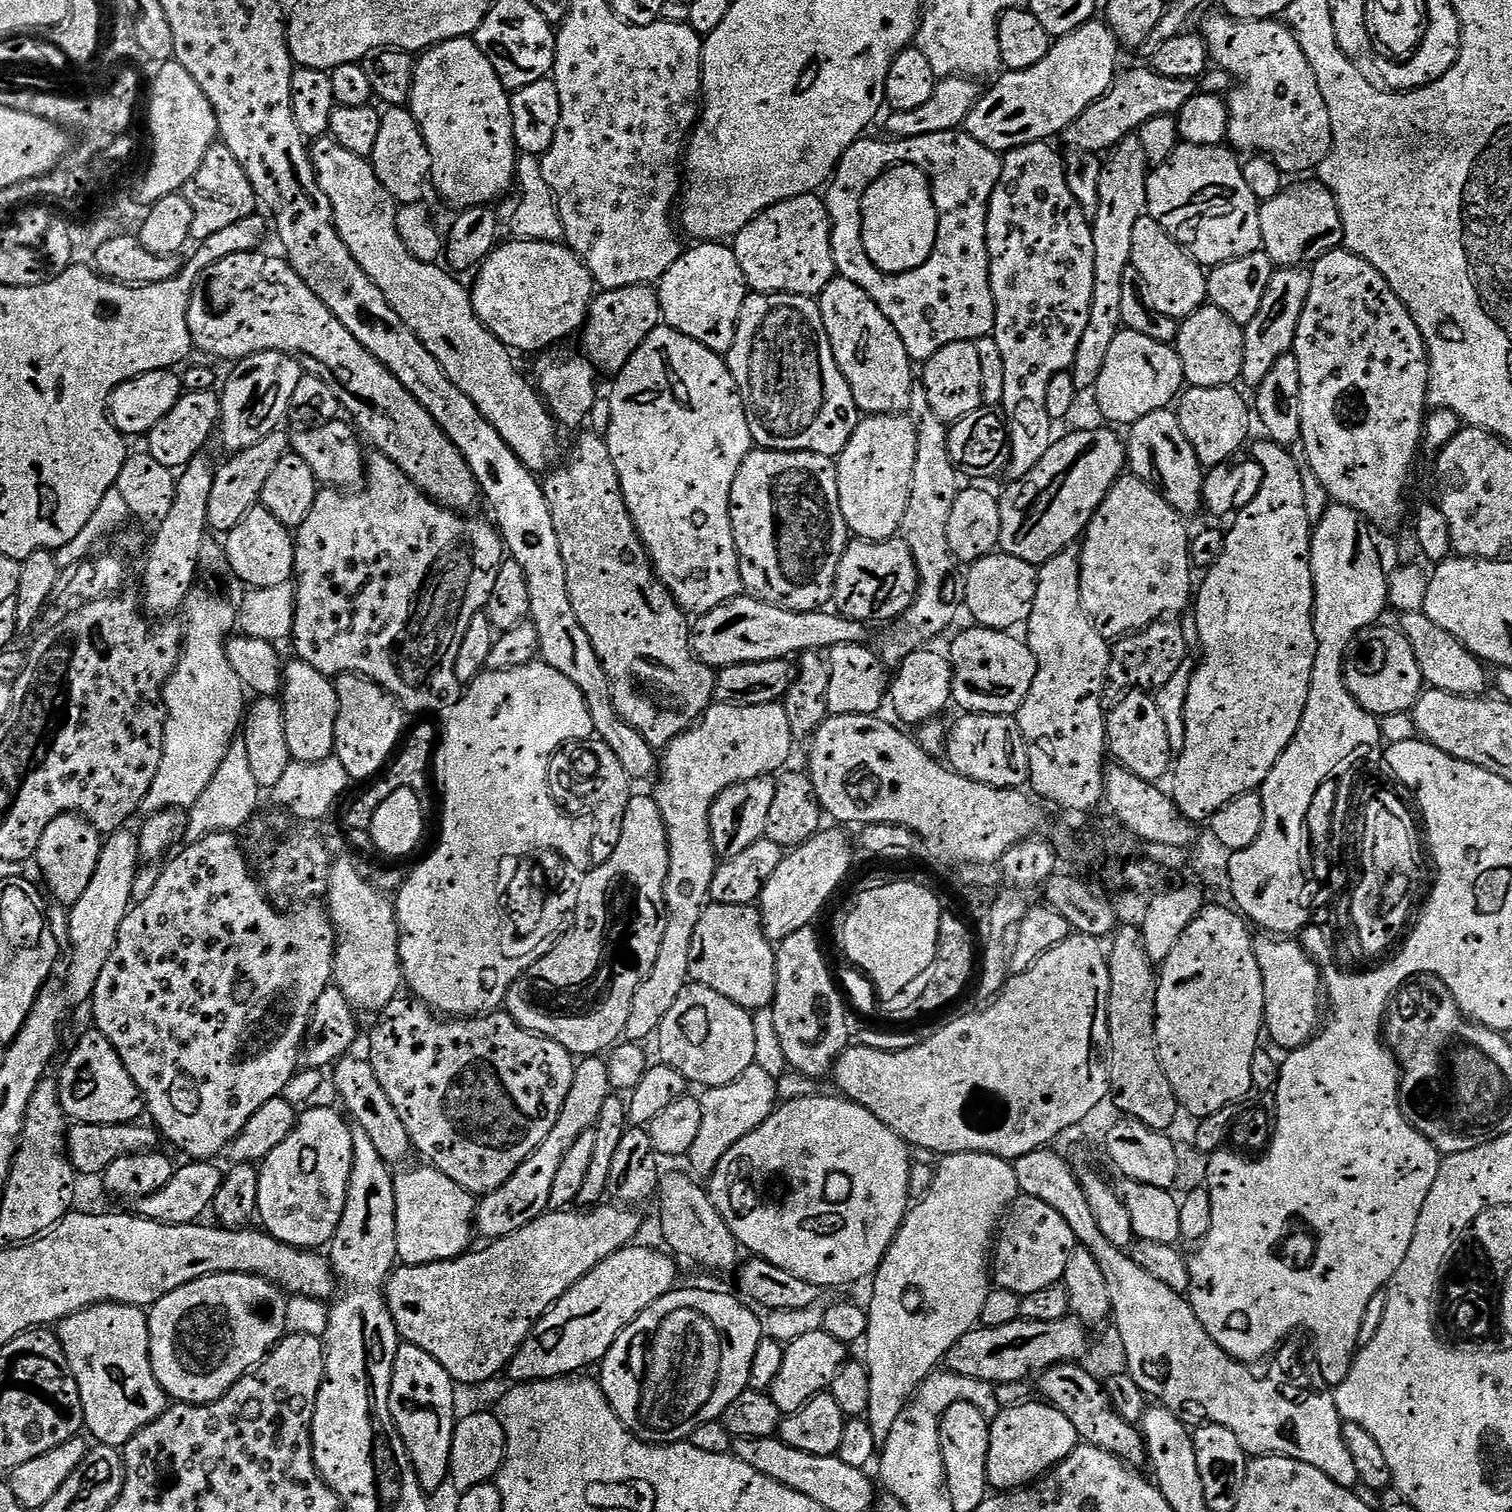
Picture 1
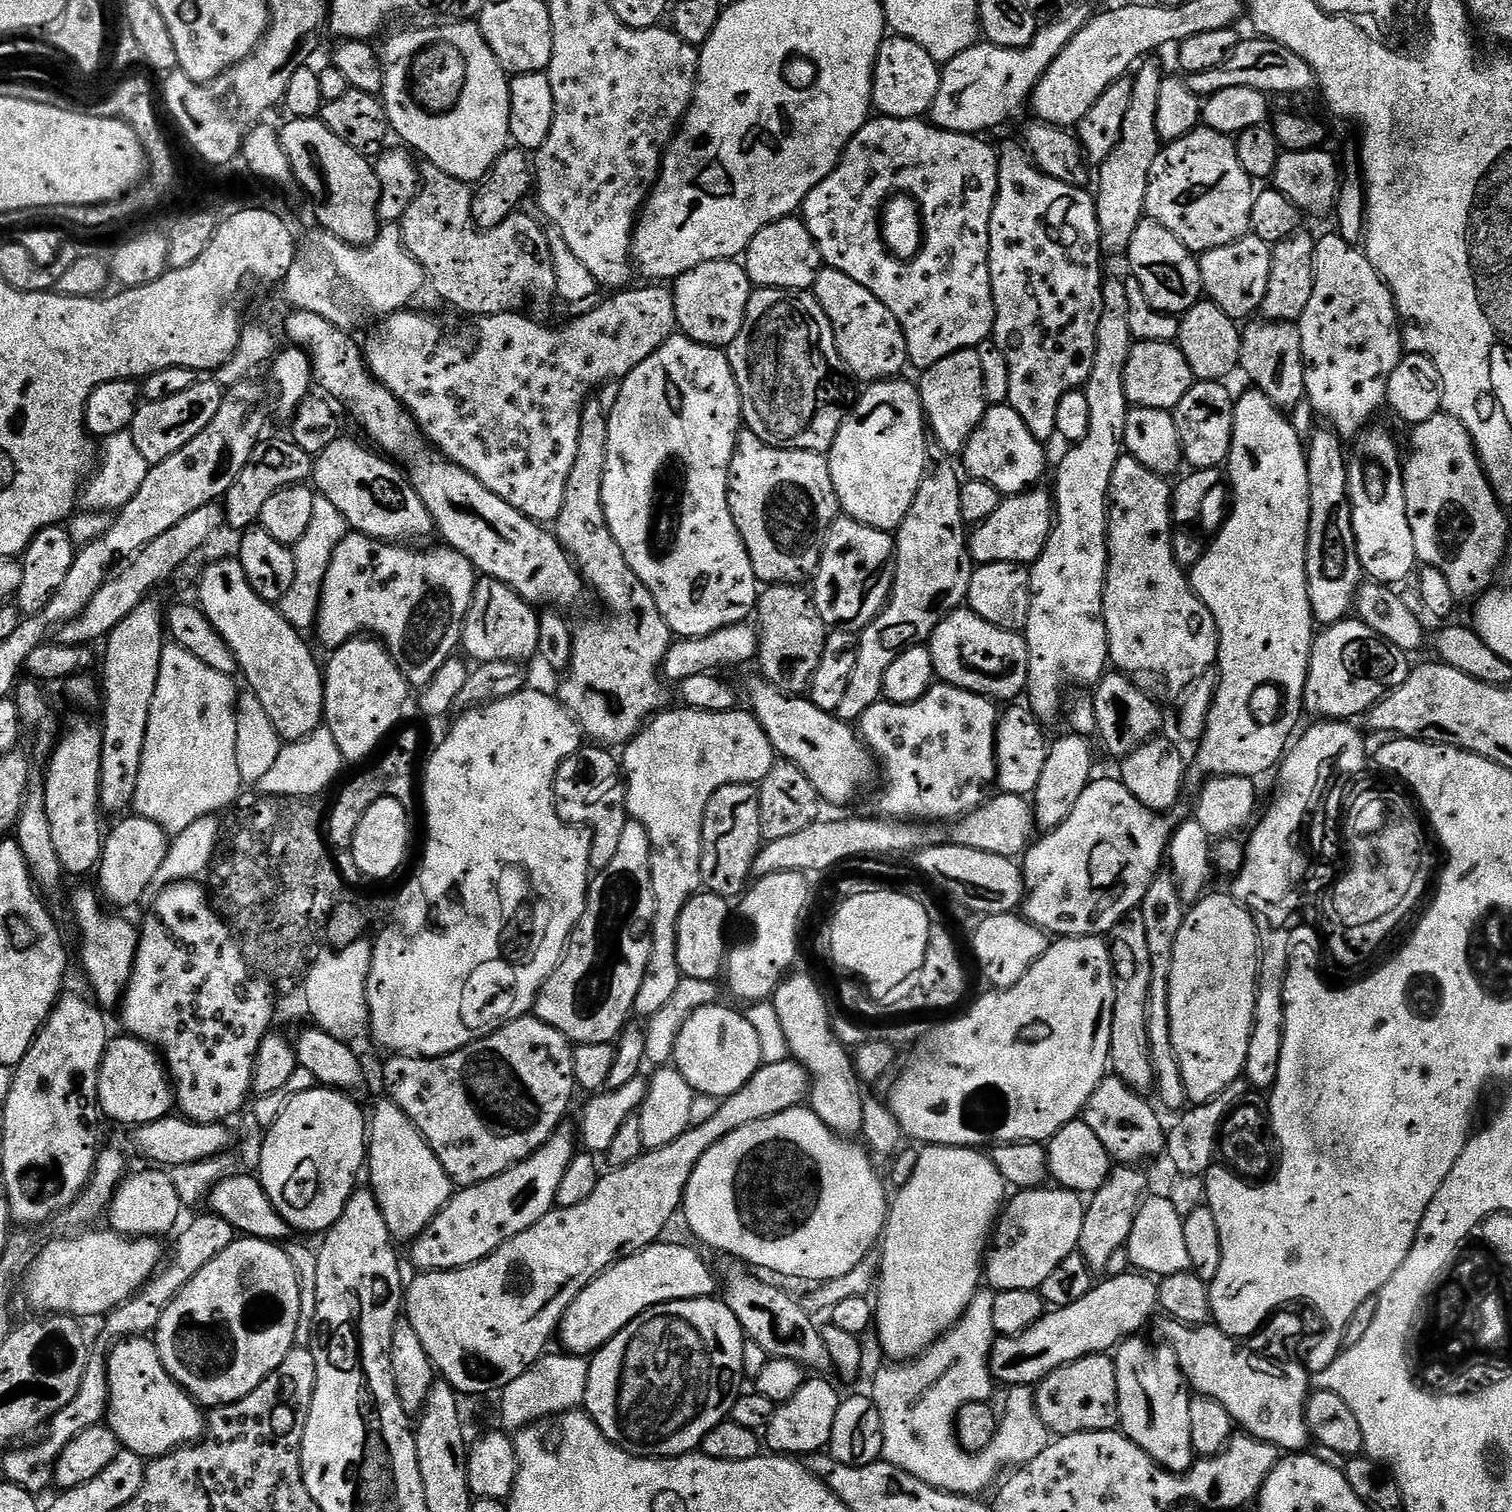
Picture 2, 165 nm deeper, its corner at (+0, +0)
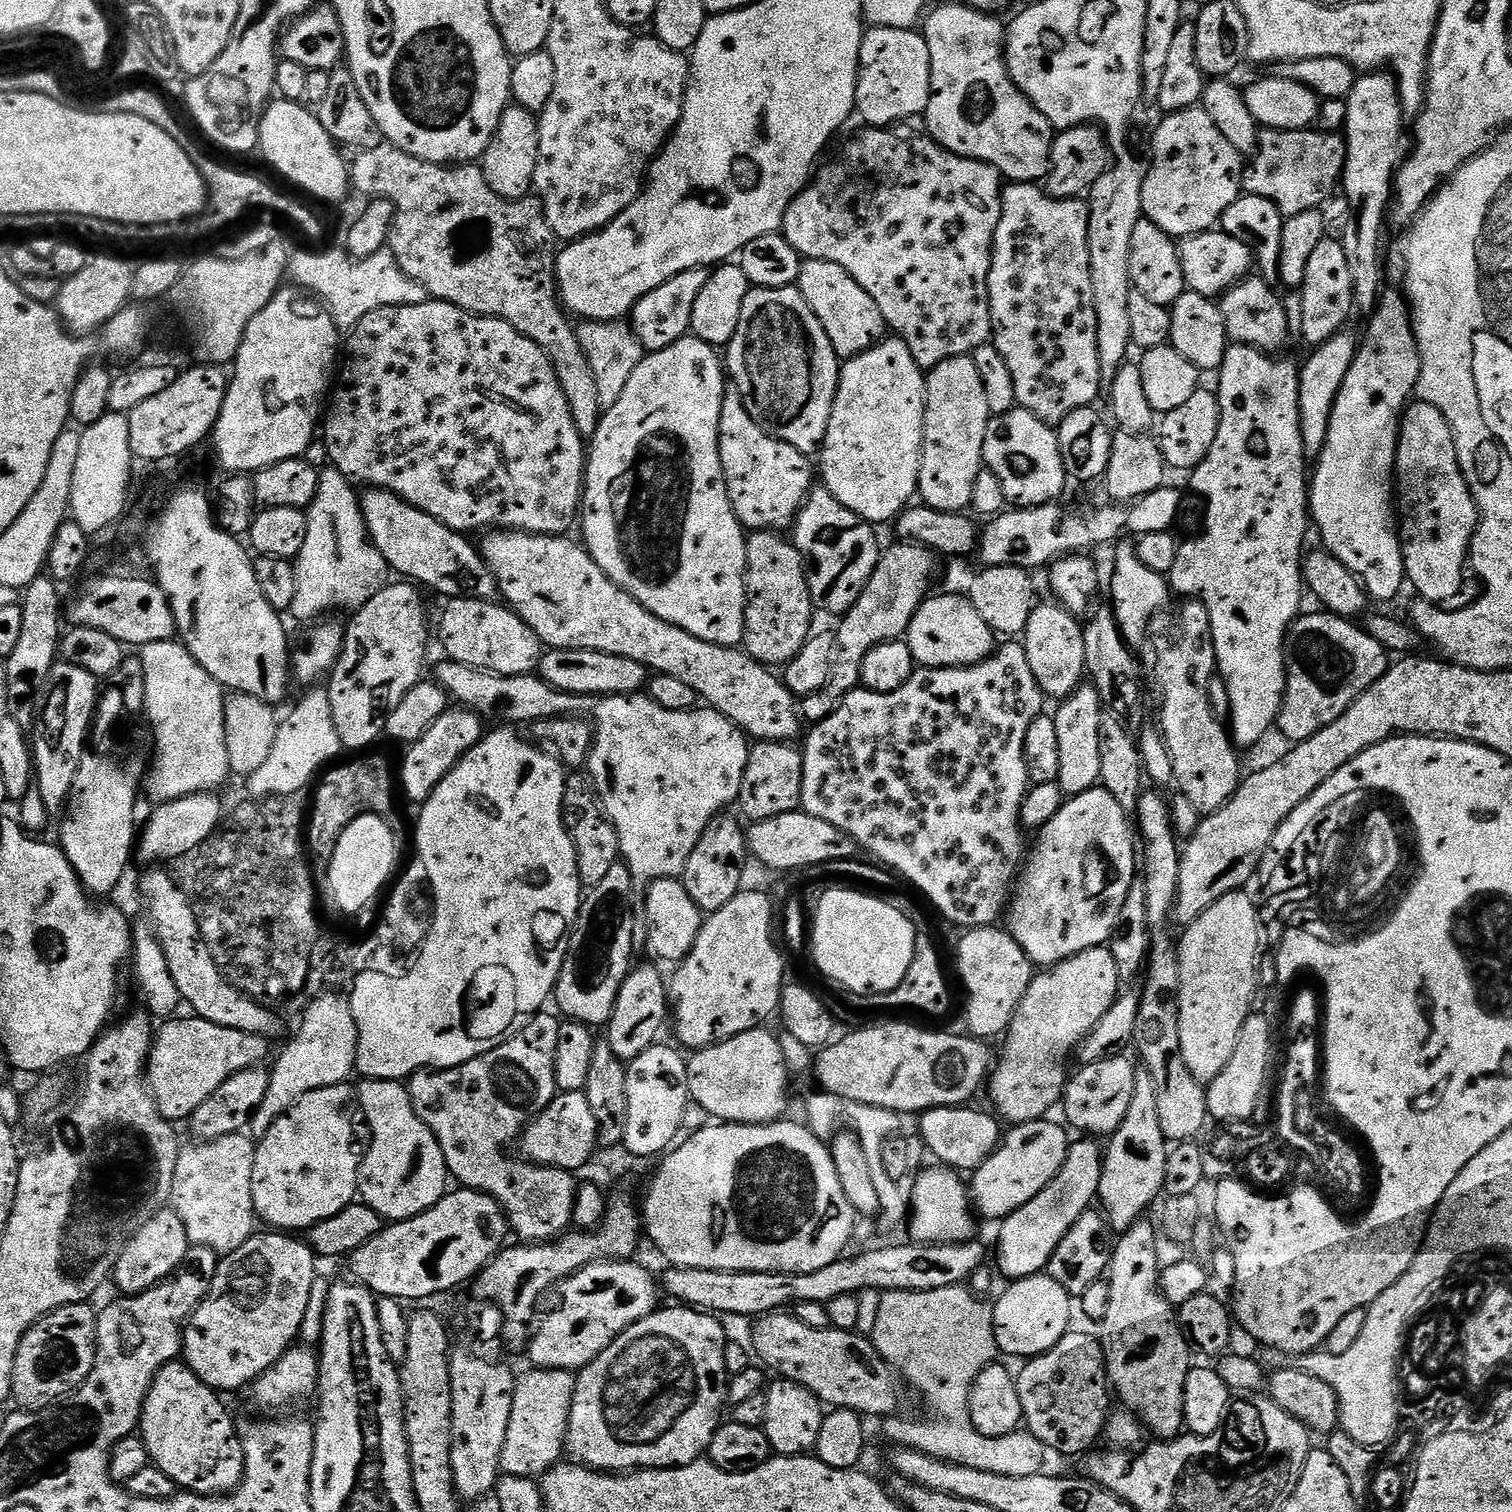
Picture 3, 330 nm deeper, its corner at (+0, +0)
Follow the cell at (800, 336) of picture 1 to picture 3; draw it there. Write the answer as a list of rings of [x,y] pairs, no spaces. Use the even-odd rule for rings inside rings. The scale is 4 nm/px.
[[[753,287],[748,291],[746,302],[742,302],[738,330],[726,346],[726,372],[731,383],[740,391],[750,418],[754,418],[762,430],[794,446],[794,450],[805,454],[819,453],[832,417],[841,367],[841,357],[837,356],[834,346],[830,346],[830,338],[826,338],[822,322],[818,322],[814,310],[806,306],[806,298],[802,298],[799,287]]]

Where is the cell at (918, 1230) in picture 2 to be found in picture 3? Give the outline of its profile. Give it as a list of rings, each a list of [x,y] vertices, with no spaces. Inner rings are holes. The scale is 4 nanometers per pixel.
[[[943,1166],[935,1167],[926,1169],[917,1178],[912,1192],[910,1188],[911,1239],[917,1244],[962,1244],[977,1235],[969,1189],[955,1171]]]

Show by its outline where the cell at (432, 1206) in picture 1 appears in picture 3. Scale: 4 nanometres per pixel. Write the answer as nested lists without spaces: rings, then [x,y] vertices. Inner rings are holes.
[[[364,1078],[359,1082],[360,1089],[354,1096],[360,1099],[360,1108],[372,1131],[372,1141],[358,1164],[359,1199],[388,1222],[409,1220],[430,1211],[450,1184],[450,1173],[434,1134],[418,1118],[401,1081]]]

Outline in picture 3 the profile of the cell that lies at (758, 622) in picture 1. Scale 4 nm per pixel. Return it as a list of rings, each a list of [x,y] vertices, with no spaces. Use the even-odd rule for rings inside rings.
[[[554,648],[541,655],[538,675],[559,692],[569,692],[570,695],[581,698],[603,698],[639,693],[645,687],[650,673],[638,662],[622,658],[618,654],[606,654],[585,648]]]

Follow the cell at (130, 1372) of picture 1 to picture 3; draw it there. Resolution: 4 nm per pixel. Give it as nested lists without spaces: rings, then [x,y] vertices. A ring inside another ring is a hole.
[[[173,1362],[164,1365],[154,1376],[152,1384],[148,1388],[148,1394],[140,1412],[138,1435],[146,1446],[149,1461],[151,1461],[155,1467],[160,1468],[162,1474],[169,1476],[173,1482],[176,1483],[177,1489],[195,1492],[198,1496],[218,1496],[221,1494],[230,1494],[240,1486],[240,1479],[244,1476],[244,1445],[238,1439],[237,1425],[234,1423],[234,1420],[232,1424],[231,1414],[224,1409],[224,1404],[219,1399],[223,1400],[213,1389],[209,1388],[207,1384],[203,1384],[202,1381],[189,1370],[187,1364],[183,1362]]]

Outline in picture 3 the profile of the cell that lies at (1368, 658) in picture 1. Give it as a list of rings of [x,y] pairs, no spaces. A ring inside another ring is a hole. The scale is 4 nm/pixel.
[[[1316,610],[1313,616],[1301,615],[1292,625],[1286,663],[1288,686],[1280,708],[1278,732],[1292,740],[1288,742],[1299,742],[1314,738],[1330,722],[1338,722],[1359,696],[1388,671],[1390,656],[1359,623]]]

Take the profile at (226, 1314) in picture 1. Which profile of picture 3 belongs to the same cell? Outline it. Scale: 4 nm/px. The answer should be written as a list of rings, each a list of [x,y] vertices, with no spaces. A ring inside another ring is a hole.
[[[253,1234],[248,1240],[242,1242],[237,1249],[229,1252],[228,1255],[221,1255],[218,1263],[211,1273],[210,1283],[206,1288],[206,1295],[202,1303],[196,1306],[195,1312],[192,1313],[182,1337],[182,1360],[187,1364],[189,1370],[196,1375],[203,1384],[207,1384],[209,1388],[217,1393],[225,1394],[224,1392],[232,1392],[235,1388],[243,1389],[245,1386],[252,1383],[256,1377],[265,1372],[267,1368],[282,1355],[295,1340],[296,1335],[302,1332],[304,1328],[304,1311],[308,1309],[308,1299],[314,1295],[312,1288],[312,1279],[316,1276],[317,1257],[314,1255],[311,1248],[303,1239],[295,1240],[295,1235],[292,1234],[272,1234],[276,1236],[259,1236]]]

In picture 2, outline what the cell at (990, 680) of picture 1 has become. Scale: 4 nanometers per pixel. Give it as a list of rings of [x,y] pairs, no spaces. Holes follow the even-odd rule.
[[[967,607],[950,613],[934,630],[926,647],[930,650],[936,676],[943,683],[986,696],[993,702],[1012,700],[1028,687],[1028,642],[1019,632],[990,626]]]

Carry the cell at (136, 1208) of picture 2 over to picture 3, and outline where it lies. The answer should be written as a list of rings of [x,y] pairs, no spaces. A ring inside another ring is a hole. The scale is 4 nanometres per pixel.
[[[164,1210],[152,1216],[136,1232],[136,1237],[123,1245],[122,1251],[115,1257],[111,1279],[116,1279],[117,1293],[134,1296],[145,1292],[155,1284],[165,1280],[185,1263],[190,1252],[190,1243],[178,1217],[171,1210]]]

